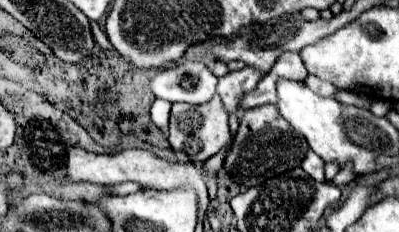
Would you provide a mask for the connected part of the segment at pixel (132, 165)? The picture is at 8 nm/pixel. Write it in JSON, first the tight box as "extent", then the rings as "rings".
{"extent":[66,148,206,212],"rings":[[[70,148],[68,160],[66,160],[66,180],[68,182],[94,182],[94,184],[114,184],[114,182],[126,182],[132,180],[140,184],[142,188],[176,188],[178,184],[192,184],[200,198],[200,208],[206,212],[206,180],[204,180],[204,168],[200,162],[168,162],[164,158],[158,158],[150,150],[142,148],[128,148],[116,154],[94,154],[84,148]]]}

